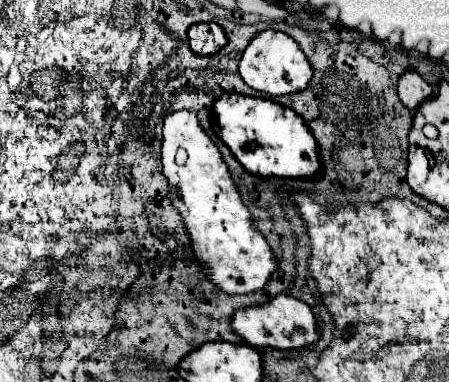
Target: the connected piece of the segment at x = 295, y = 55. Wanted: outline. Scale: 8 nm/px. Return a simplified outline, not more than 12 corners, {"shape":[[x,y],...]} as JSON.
{"shape":[[260,31],[242,53],[246,85],[302,91],[312,67],[286,33]]}

